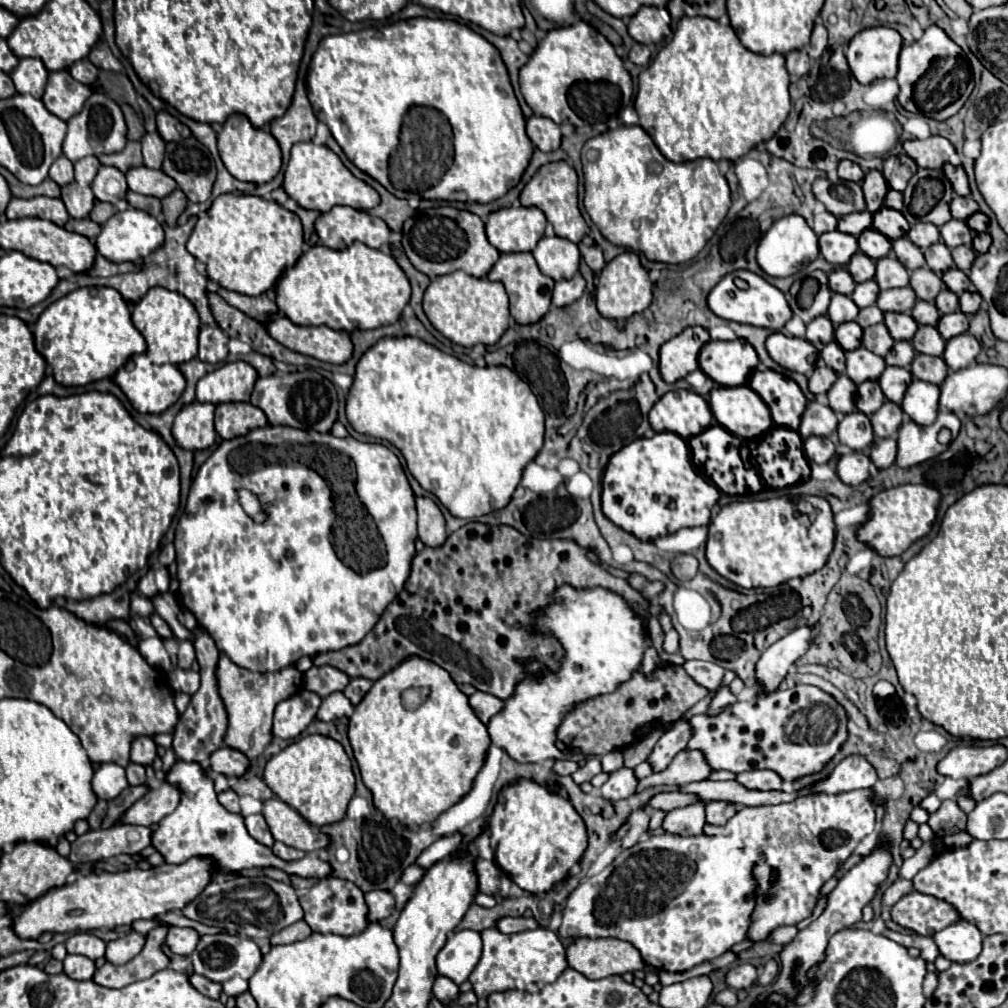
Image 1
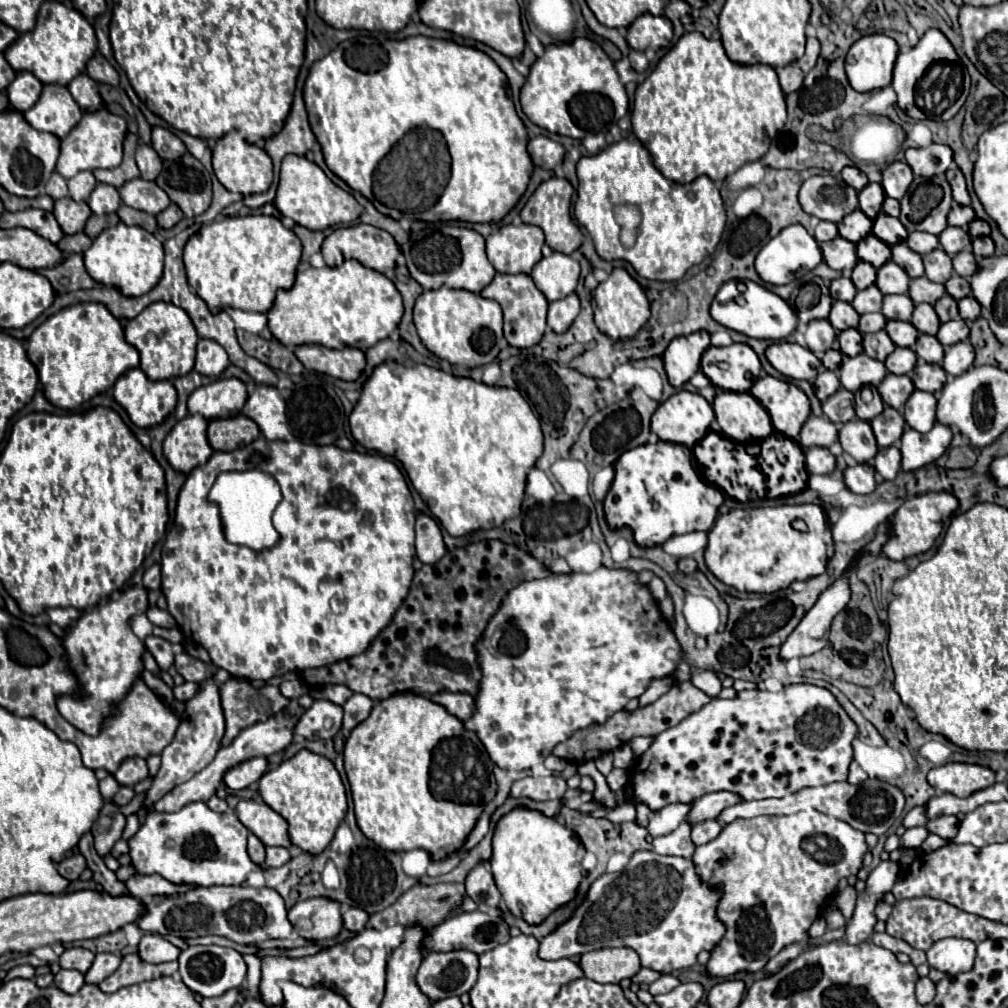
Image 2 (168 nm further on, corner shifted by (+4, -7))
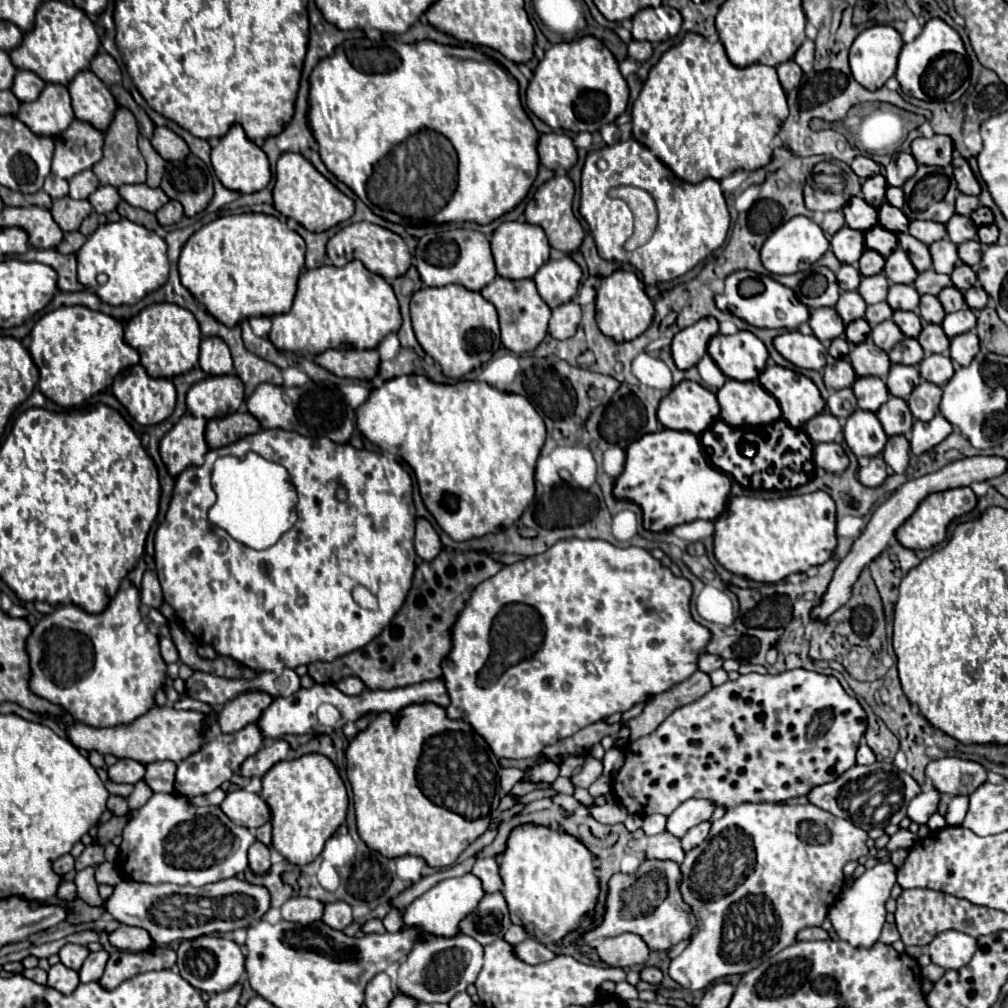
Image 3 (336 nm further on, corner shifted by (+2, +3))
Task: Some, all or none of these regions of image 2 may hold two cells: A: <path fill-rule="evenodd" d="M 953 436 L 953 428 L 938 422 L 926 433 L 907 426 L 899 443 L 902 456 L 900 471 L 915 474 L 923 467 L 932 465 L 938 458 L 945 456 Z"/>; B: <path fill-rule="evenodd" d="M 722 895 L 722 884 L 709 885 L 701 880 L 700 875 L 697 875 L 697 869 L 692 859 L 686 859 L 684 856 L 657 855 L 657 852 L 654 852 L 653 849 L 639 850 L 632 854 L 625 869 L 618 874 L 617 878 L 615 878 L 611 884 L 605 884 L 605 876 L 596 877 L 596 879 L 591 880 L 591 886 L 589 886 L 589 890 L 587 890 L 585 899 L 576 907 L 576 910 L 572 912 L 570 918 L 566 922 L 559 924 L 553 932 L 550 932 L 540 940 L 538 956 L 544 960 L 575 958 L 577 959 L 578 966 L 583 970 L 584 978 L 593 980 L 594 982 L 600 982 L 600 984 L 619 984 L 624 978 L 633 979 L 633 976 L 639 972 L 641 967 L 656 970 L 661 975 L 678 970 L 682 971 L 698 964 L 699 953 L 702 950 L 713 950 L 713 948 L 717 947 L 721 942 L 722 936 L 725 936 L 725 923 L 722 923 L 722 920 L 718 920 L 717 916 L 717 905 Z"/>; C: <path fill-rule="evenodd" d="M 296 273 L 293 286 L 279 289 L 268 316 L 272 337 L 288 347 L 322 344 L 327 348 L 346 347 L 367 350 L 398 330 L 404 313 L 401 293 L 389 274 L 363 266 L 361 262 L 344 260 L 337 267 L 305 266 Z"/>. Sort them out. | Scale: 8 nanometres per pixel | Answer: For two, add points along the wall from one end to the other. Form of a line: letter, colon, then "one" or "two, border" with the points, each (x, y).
A: one
B: two, border (576, 958), (586, 951), (605, 946), (626, 946), (630, 947), (637, 954), (642, 966)
C: one

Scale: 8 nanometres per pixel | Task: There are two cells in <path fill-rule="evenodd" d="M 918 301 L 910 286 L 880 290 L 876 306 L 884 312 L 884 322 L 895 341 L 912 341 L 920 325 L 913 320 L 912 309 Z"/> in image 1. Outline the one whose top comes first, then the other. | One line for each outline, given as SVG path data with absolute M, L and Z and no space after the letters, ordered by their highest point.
M908 286L880 290L876 306L884 313L912 314L913 306L917 301L917 294Z
M884 313L884 322L891 337L895 341L912 341L920 325L913 320L912 314L907 313Z

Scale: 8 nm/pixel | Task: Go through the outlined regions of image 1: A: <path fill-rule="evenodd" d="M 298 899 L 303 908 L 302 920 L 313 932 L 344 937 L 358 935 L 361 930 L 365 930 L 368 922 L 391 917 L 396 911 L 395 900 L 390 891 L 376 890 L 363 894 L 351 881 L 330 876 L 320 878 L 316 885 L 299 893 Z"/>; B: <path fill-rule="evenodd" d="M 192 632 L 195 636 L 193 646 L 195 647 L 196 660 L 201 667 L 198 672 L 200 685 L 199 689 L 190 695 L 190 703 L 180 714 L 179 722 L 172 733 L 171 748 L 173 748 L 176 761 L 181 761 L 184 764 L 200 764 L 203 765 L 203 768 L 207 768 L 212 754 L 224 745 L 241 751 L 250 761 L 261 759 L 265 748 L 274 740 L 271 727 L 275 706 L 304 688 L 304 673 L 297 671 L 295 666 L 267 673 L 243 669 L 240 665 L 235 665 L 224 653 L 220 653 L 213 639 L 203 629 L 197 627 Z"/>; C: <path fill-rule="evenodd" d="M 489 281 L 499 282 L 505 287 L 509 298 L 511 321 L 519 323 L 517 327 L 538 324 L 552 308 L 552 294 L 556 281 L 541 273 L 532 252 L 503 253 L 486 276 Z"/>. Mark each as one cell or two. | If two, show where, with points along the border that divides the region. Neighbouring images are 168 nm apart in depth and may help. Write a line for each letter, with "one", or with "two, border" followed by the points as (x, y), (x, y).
A: two, border (364, 894), (365, 918), (368, 921)
B: two, border (220, 653), (215, 676), (217, 689), (227, 714), (227, 728), (223, 738), (225, 744)
C: one

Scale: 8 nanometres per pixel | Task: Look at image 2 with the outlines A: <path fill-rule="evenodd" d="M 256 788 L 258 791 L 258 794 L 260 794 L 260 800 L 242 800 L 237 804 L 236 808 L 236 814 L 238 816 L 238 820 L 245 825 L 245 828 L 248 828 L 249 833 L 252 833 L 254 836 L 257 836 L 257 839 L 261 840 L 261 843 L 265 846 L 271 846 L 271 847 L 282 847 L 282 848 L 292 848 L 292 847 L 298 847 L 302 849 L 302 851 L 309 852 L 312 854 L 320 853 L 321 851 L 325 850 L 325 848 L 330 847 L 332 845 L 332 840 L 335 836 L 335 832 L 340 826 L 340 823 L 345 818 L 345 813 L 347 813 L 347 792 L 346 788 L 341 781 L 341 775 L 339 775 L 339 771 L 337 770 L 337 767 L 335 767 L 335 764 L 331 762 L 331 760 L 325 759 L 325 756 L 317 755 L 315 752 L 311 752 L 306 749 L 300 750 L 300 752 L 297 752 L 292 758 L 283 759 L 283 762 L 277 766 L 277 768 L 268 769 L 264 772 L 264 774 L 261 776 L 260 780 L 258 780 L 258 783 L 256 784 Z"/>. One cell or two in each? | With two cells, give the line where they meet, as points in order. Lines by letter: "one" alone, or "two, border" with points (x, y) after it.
A: two, border (260, 800), (263, 800), (286, 821), (288, 824), (288, 835), (294, 846)

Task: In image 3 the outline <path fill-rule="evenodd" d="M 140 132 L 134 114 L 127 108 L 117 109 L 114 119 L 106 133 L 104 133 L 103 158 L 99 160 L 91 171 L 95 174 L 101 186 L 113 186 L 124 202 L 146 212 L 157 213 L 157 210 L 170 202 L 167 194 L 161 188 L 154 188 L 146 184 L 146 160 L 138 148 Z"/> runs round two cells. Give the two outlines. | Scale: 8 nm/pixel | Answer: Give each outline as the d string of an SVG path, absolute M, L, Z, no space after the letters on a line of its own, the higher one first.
M127 108L117 109L114 119L104 133L103 158L91 171L95 174L101 186L113 186L115 189L128 184L146 183L146 160L138 148L140 132L134 114Z
M146 183L128 184L119 187L118 194L124 202L146 212L157 213L157 210L170 202L161 188L147 186Z

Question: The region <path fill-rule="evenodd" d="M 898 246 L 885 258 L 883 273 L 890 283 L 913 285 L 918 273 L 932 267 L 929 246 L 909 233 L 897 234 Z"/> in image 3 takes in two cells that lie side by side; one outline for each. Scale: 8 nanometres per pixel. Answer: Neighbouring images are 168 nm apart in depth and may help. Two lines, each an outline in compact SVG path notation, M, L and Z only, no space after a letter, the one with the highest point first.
M909 233L897 234L897 238L898 246L903 248L903 251L909 256L909 260L911 260L918 273L932 267L932 256L927 244L912 237Z
M899 246L885 258L883 273L890 283L909 285L915 283L918 275L917 269L909 260L909 256Z

